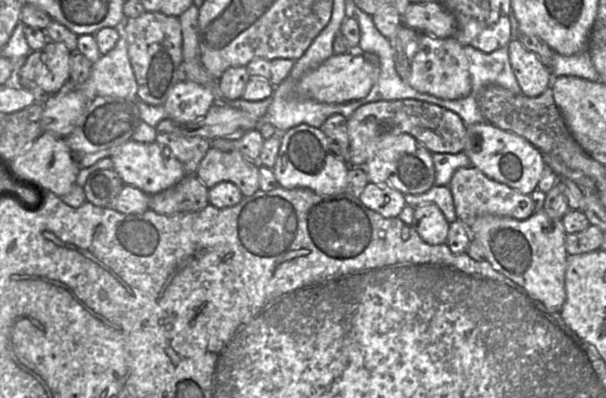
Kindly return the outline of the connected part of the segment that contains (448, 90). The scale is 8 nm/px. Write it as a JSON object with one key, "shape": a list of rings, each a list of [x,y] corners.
{"shape":[[[401,25],[390,38],[395,69],[404,82],[419,92],[447,100],[467,97],[472,90],[469,61],[454,37],[438,38]]]}

